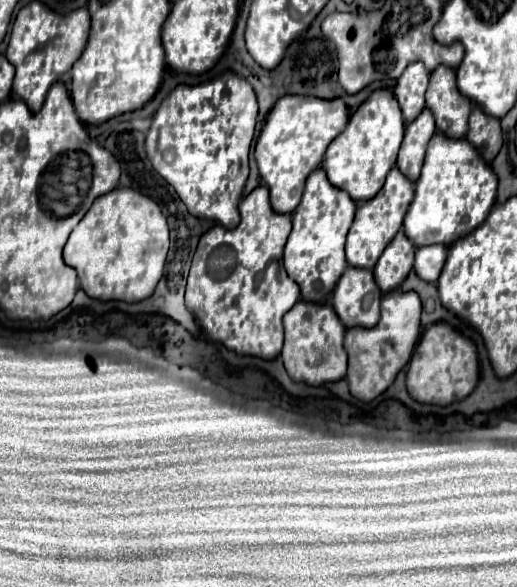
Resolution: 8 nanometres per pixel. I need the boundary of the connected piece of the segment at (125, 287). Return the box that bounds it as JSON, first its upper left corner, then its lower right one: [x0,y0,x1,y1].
[64,187,168,301]

